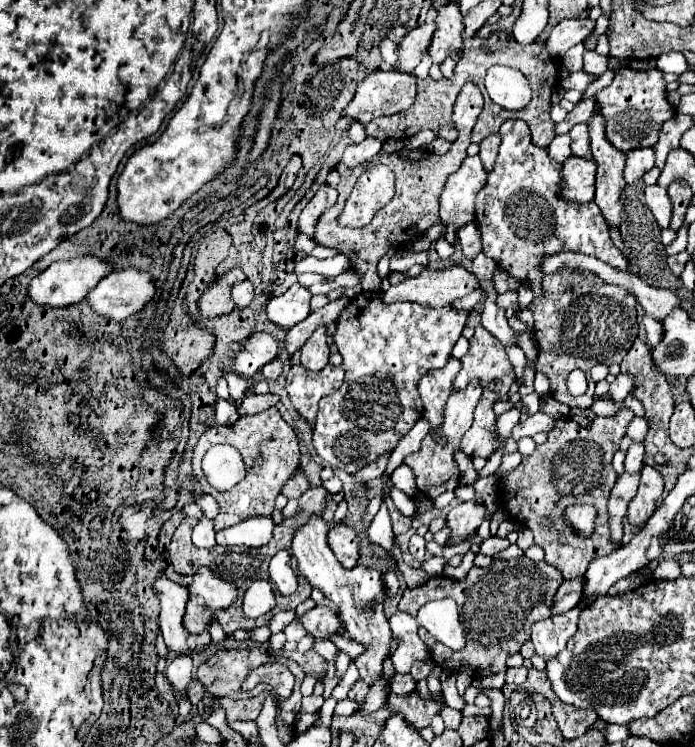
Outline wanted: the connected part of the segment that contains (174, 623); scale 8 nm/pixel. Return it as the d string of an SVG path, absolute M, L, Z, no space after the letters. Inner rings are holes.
M159 575L153 581L151 589L159 597L159 609L161 609L159 625L161 625L161 633L169 649L173 649L175 653L195 653L211 643L209 631L201 635L189 635L181 625L185 603L187 603L185 587L181 587L179 583L173 583L165 575Z

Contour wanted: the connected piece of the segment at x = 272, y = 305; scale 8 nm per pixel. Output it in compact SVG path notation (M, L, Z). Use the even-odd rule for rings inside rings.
M293 283L283 295L269 299L267 309L265 309L267 319L279 327L289 329L295 323L307 319L309 299L311 299L311 293L303 285Z

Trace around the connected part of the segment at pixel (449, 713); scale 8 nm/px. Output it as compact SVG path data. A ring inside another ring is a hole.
M445 707L445 709L441 711L441 717L443 717L447 729L457 729L459 723L461 723L461 719L463 719L461 713L459 713L457 709L451 709L451 707Z

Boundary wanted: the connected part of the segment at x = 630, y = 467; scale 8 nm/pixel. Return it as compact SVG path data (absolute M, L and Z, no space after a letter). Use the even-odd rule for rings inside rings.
M633 443L627 449L627 459L625 459L625 471L627 473L639 473L643 467L643 443Z

